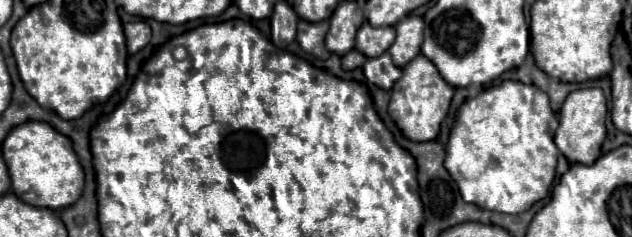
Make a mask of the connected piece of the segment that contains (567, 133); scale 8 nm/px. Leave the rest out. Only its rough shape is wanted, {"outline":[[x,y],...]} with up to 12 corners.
{"outline":[[576,89],[560,109],[556,147],[592,165],[606,139],[602,89]]}

